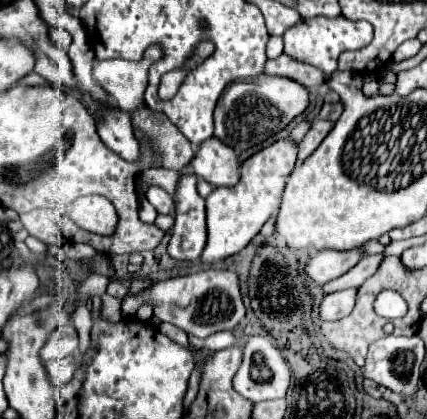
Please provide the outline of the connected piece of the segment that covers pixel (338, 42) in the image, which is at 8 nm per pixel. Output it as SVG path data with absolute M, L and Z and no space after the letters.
M315 16L315 18L301 18L295 26L291 26L285 34L285 54L297 58L299 62L311 64L319 70L323 70L327 76L331 76L337 70L337 58L341 52L347 50L359 50L367 46L373 38L373 26L369 22L353 22L343 16L327 18L327 16Z

